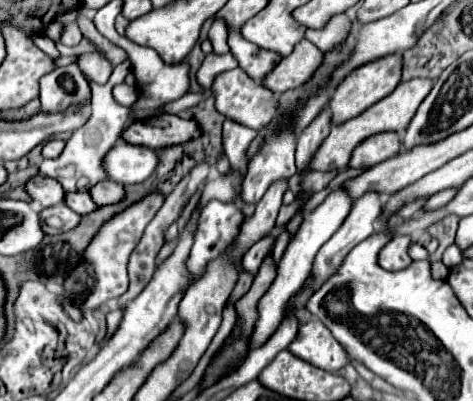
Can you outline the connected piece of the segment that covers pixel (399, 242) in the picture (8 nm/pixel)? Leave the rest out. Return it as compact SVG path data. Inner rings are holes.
M395 235L379 253L379 265L387 271L401 271L407 269L413 259L409 255L413 239L409 235Z

